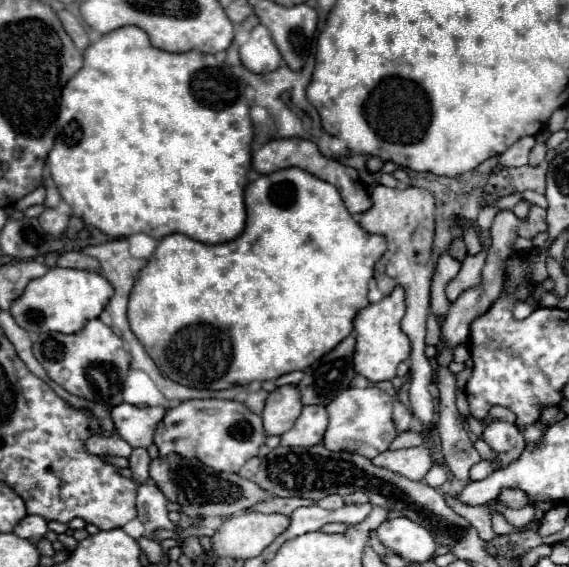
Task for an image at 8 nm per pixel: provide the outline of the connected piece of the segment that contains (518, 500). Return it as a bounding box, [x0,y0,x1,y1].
[498,488,532,508]

